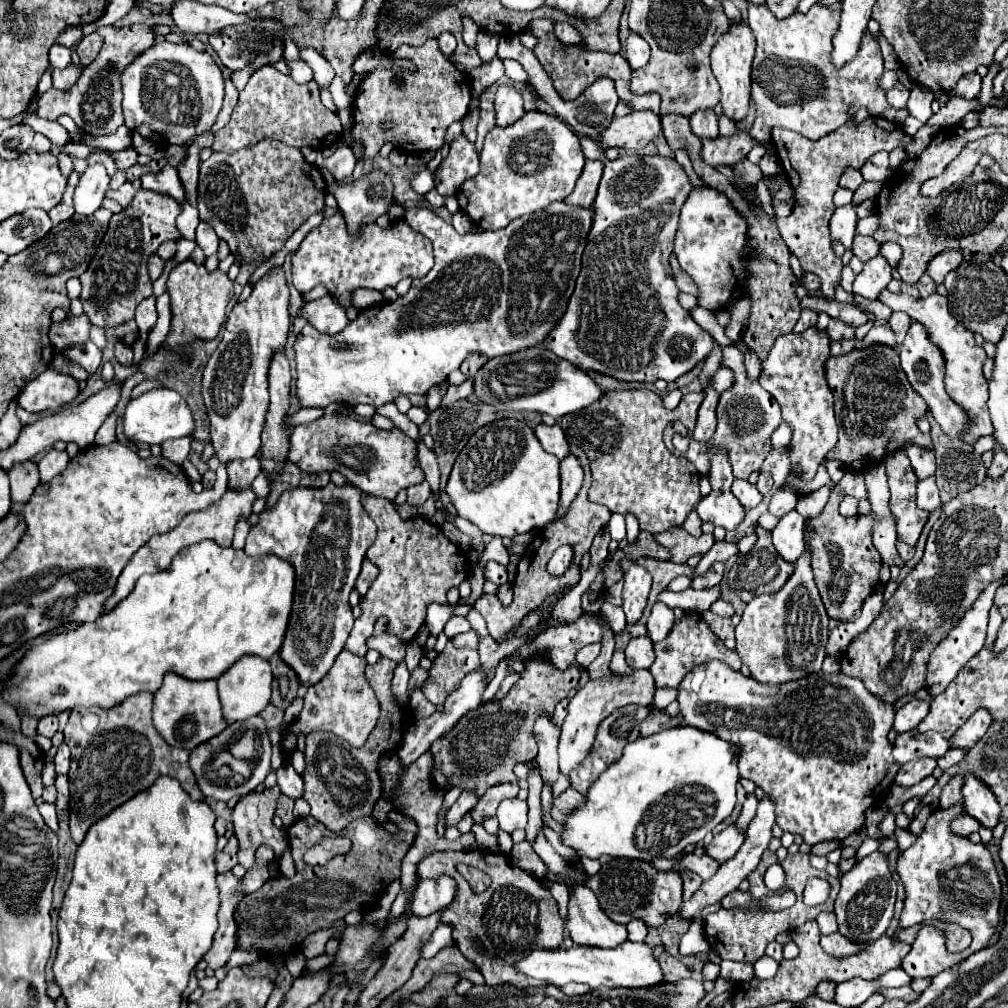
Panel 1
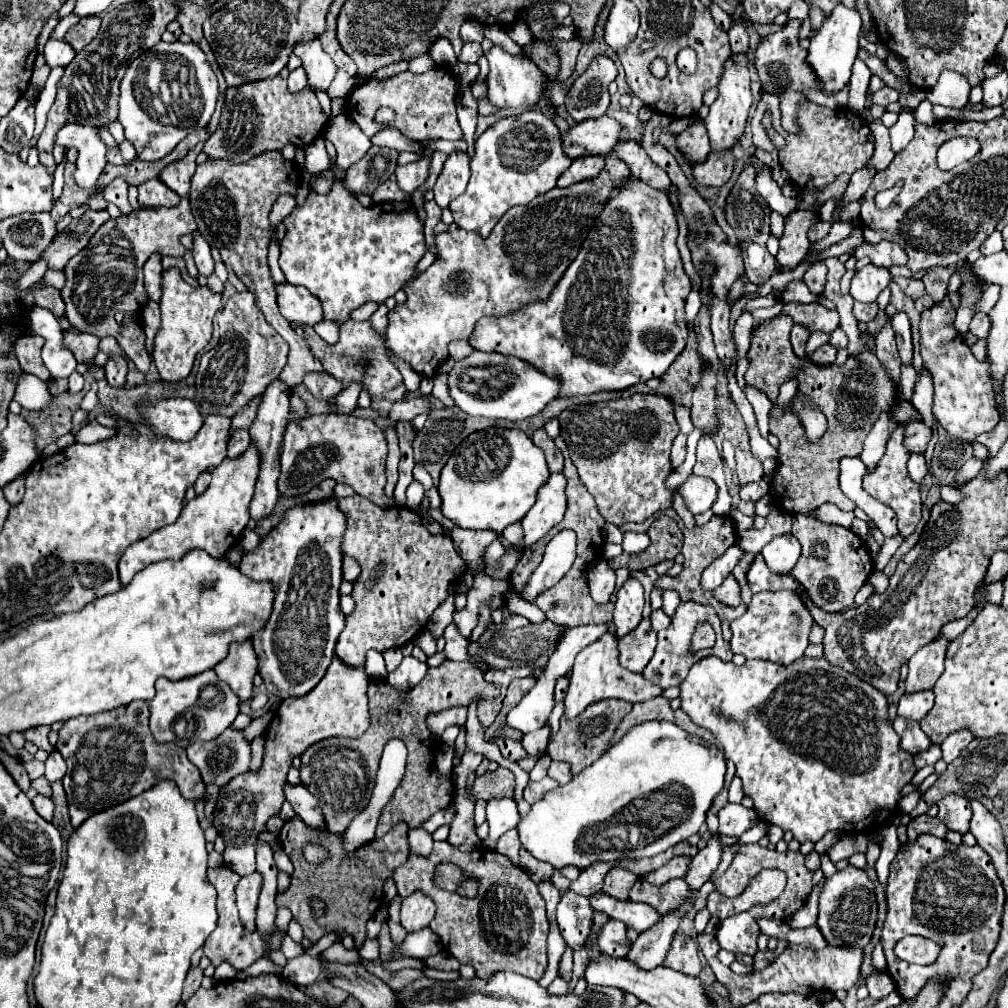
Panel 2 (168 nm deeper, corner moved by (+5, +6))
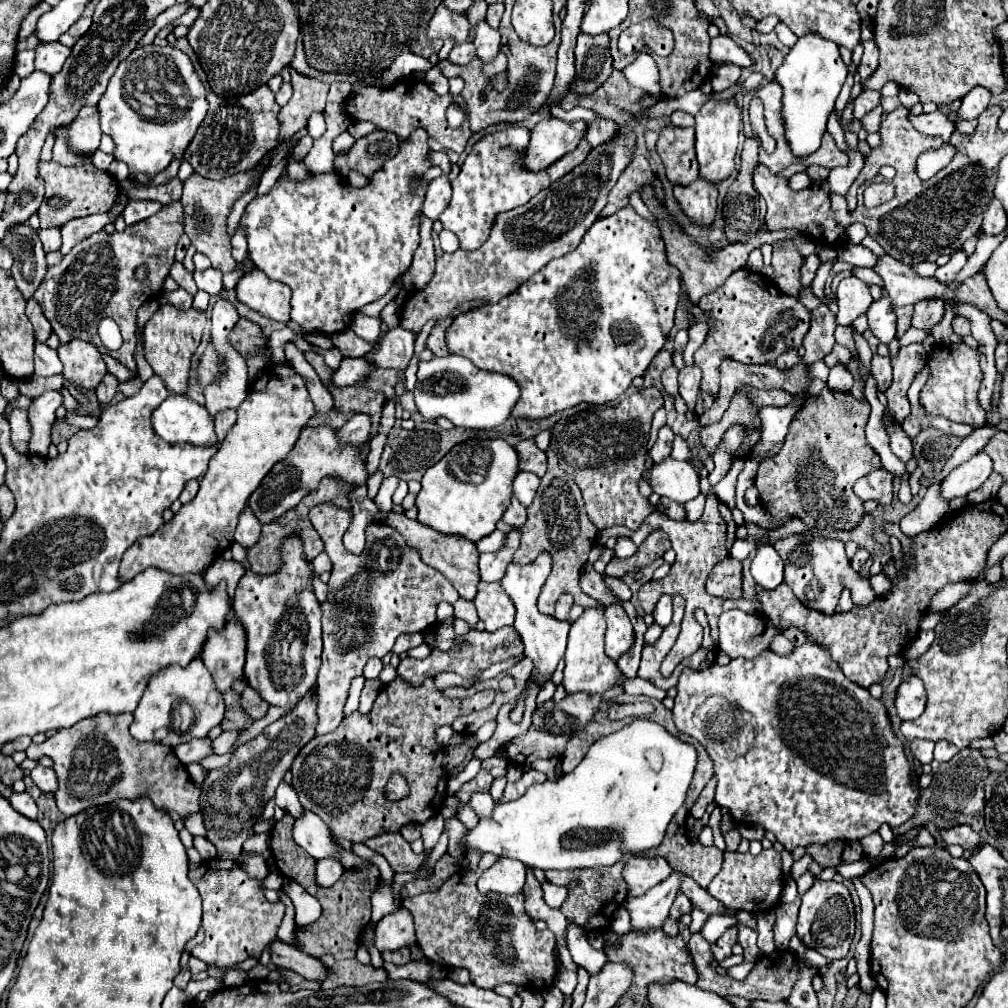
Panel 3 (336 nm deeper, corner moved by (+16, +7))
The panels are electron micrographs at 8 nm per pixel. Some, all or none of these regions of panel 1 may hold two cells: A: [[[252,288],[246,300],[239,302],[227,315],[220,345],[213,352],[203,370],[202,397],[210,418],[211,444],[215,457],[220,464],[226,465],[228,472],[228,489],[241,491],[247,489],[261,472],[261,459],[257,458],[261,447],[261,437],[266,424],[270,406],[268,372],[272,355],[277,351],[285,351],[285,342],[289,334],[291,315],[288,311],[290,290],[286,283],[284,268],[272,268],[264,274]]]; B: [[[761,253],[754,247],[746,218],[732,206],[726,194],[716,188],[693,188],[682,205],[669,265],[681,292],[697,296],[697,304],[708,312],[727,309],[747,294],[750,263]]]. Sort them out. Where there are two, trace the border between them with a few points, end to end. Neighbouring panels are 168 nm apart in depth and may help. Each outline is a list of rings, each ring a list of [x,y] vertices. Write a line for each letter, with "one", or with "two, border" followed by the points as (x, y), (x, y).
A: two, border (256, 457), (233, 460), (226, 465)
B: two, border (673, 253), (679, 266), (695, 285), (696, 295)

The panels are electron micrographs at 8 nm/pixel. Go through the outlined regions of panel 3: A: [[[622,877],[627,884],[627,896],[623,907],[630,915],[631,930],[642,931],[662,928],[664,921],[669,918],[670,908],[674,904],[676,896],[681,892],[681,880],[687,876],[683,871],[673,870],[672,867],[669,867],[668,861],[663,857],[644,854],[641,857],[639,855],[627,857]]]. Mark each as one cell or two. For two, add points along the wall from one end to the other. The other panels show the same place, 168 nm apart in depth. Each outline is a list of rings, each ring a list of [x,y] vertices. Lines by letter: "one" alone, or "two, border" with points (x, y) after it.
A: two, border (672, 869), (667, 877), (652, 886), (644, 894), (637, 896), (627, 895)

